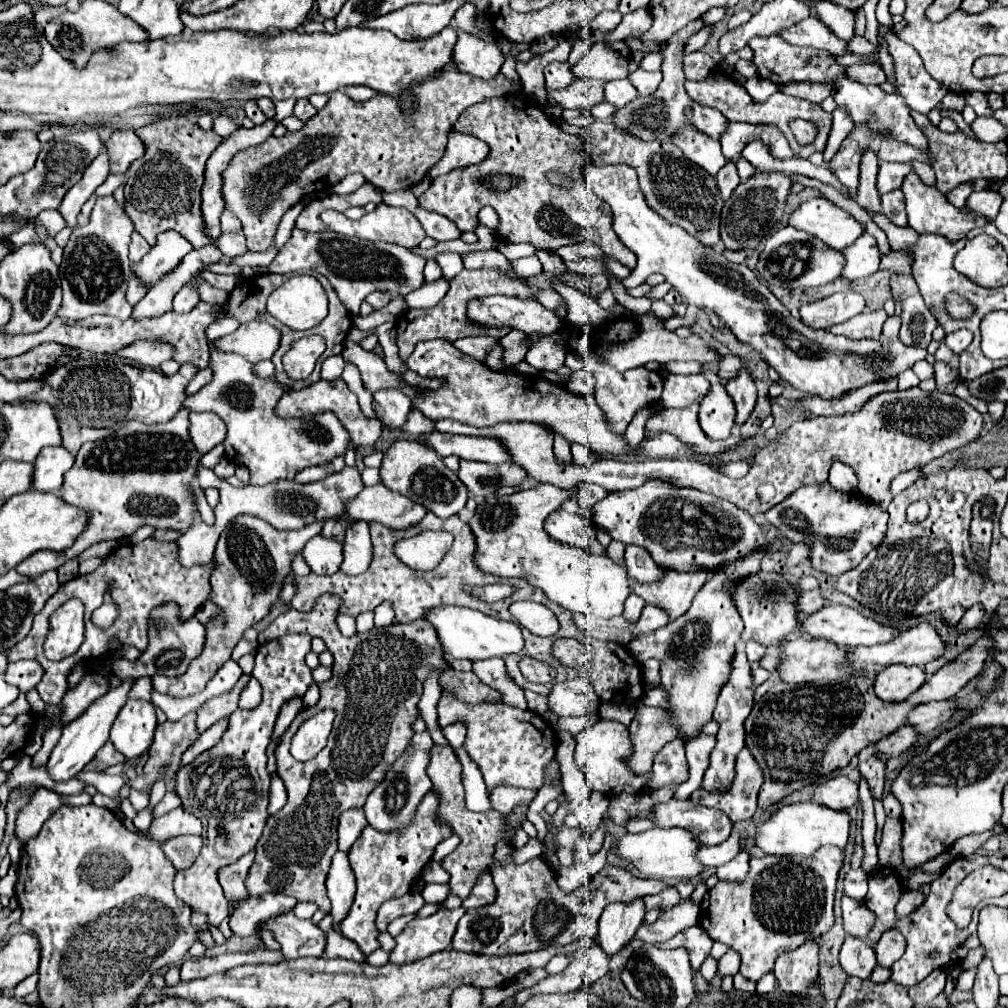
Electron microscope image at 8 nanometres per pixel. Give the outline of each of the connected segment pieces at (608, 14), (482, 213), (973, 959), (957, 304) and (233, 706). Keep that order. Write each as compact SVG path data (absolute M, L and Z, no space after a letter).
M603 11L599 13L595 19L593 19L593 27L595 29L601 29L601 31L609 31L613 29L615 25L621 22L623 15L616 11Z
M487 206L482 208L478 213L478 219L481 223L489 227L490 229L497 229L499 218L492 207Z
M983 945L971 949L971 951L967 953L967 959L963 959L963 969L965 969L965 971L973 969L973 967L983 959L983 957L985 957L985 949L983 949Z
M949 295L947 297L947 311L953 317L969 317L973 313L973 307L965 299L961 299L959 295Z
M242 674L232 690L209 699L207 703L203 703L197 709L197 731L199 735L209 729L215 721L223 719L223 717L230 717L230 715L238 708L238 701L242 690L249 682L251 675Z

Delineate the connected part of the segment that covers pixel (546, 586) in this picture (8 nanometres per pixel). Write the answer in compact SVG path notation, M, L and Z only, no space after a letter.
M541 483L527 491L495 497L495 503L481 503L475 515L469 519L469 527L477 543L475 565L481 573L521 577L533 587L541 589L551 601L573 613L593 613L605 619L621 615L625 599L631 591L627 585L625 567L613 563L609 557L589 551L577 553L577 547L555 541L543 527L547 515L559 509L567 497L567 491Z

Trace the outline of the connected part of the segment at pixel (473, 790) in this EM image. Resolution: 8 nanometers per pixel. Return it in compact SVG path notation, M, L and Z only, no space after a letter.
M457 749L455 751L461 765L463 765L463 787L465 787L465 799L467 799L467 807L471 811L493 811L491 807L491 799L489 793L485 789L485 781L481 777L481 771L477 767L477 763L465 753L465 749Z

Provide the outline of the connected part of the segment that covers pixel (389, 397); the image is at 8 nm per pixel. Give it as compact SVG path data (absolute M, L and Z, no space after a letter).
M383 389L373 393L373 409L385 427L401 429L407 423L407 415L413 407L399 389Z

